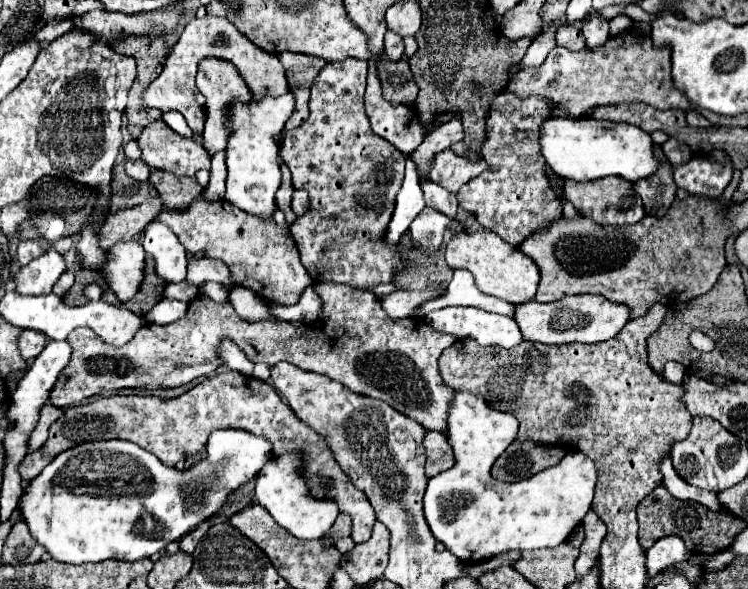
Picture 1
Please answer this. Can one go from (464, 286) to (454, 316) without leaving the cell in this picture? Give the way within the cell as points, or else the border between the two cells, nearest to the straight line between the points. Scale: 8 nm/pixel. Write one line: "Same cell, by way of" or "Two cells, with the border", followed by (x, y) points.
Two cells, with the border (424, 318), (431, 311), (452, 306), (476, 307), (483, 311), (490, 311), (499, 315), (506, 315), (507, 317), (513, 316)

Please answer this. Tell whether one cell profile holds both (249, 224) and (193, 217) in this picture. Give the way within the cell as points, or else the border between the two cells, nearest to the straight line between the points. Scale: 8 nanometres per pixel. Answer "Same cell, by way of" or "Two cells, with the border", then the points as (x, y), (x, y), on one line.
Same cell, by way of (245, 241)

